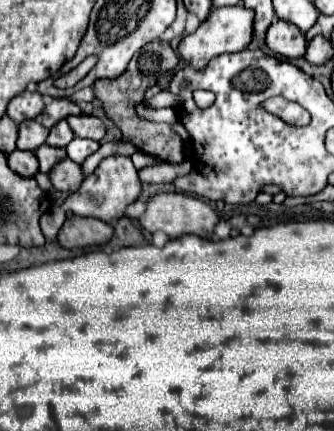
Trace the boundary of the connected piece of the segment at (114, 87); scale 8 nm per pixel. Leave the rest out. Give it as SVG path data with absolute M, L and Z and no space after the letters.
M152 41L152 43L144 45L132 57L128 69L118 79L98 79L92 85L94 95L102 103L102 109L106 113L106 117L112 119L116 123L116 127L122 131L122 139L136 145L142 153L152 155L160 161L168 161L168 163L182 163L182 159L184 159L182 139L166 123L148 123L148 121L138 119L138 115L134 115L134 103L140 103L144 99L144 91L148 87L152 87L164 73L174 69L176 63L178 63L178 57L176 57L176 53L172 51L172 47L168 43Z

